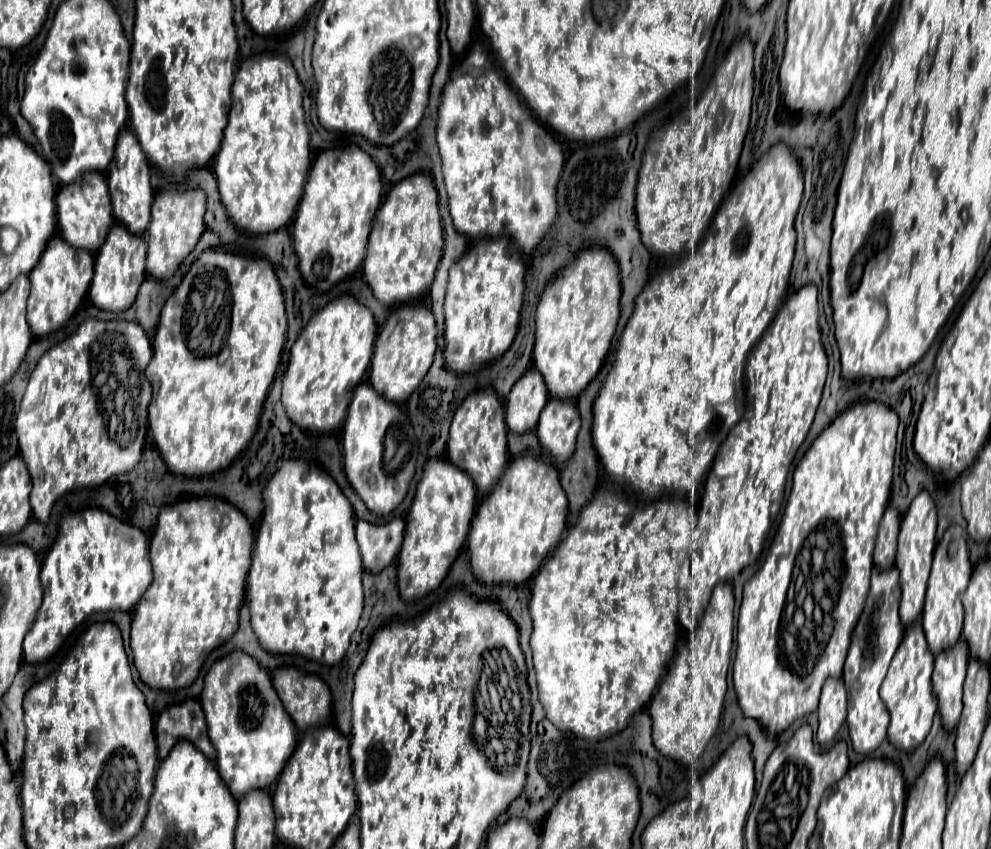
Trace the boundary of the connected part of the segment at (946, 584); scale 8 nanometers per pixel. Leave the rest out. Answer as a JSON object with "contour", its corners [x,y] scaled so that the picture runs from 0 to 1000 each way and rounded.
{"contour":[[[960,618],[943,647],[943,658],[941,658],[941,670],[939,670],[935,706],[931,717],[931,741],[941,771],[948,771],[950,767],[960,764],[968,755],[968,748],[972,741],[970,698],[978,689],[980,673],[982,673],[982,665],[978,661],[978,647],[972,633],[972,623],[968,618]]]}

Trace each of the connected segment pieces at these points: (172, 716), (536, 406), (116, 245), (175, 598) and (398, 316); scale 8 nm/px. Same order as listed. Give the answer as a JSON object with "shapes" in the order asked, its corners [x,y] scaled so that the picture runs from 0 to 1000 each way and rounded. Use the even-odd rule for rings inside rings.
{"shapes":[[[[189,823],[187,828],[169,833],[158,845],[156,868],[158,868],[158,885],[162,896],[171,889],[175,878],[183,870],[193,873],[213,896],[217,894],[217,882],[209,868],[209,852],[207,852],[207,842],[201,826]]],[[[534,435],[526,449],[516,458],[512,475],[512,503],[518,510],[532,510],[540,505],[548,479],[554,472],[554,461],[542,435]]],[[[114,265],[104,291],[96,300],[96,322],[90,338],[90,350],[96,362],[104,366],[126,366],[138,350],[138,340],[146,331],[146,298],[148,286],[144,279],[130,274],[124,265]]],[[[217,585],[191,588],[162,600],[152,633],[154,687],[138,710],[132,736],[134,781],[146,807],[160,814],[175,814],[193,807],[203,790],[209,769],[207,764],[225,760],[239,743],[256,635],[251,611],[229,590]]],[[[425,359],[405,362],[391,373],[391,380],[378,404],[372,449],[374,456],[393,475],[409,475],[427,449],[441,411],[439,392],[439,373]]]]}

